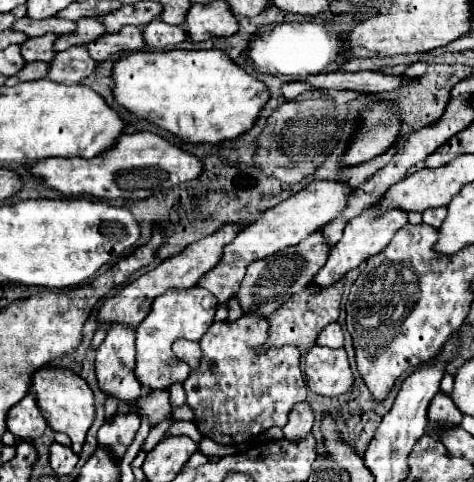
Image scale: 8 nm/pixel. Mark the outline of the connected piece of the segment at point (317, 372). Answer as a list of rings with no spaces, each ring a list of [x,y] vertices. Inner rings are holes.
[[[313,345],[305,355],[305,377],[311,391],[323,397],[337,397],[353,387],[345,349]]]

